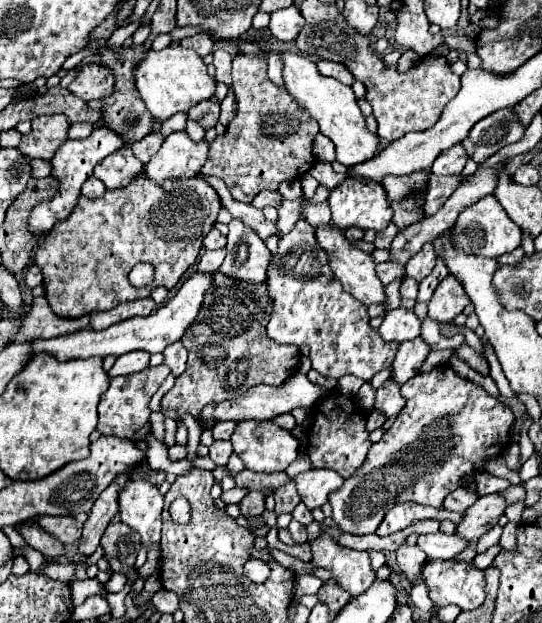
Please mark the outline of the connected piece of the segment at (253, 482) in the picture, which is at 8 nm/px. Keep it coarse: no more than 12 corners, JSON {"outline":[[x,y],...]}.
{"outline":[[235,473],[239,487],[263,489],[287,483],[285,473]]}

